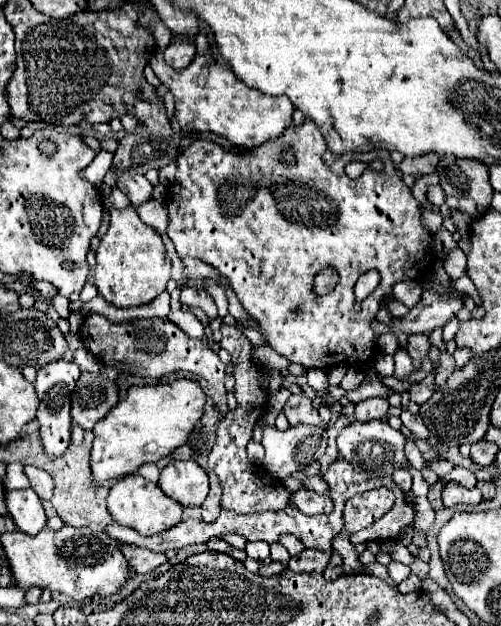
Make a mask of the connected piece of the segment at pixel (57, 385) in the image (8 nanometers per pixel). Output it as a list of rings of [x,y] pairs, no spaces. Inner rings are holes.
[[[65,359],[51,361],[49,365],[45,365],[37,371],[37,379],[35,379],[35,389],[37,389],[37,397],[39,397],[37,419],[41,423],[41,441],[43,441],[47,455],[61,457],[63,451],[69,447],[69,439],[71,439],[71,415],[69,415],[71,391],[75,387],[79,375],[81,375],[79,365],[75,361],[65,361]]]

